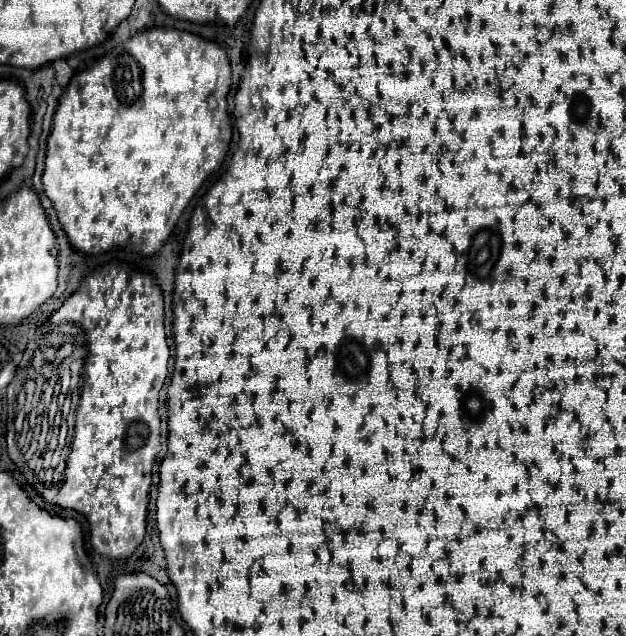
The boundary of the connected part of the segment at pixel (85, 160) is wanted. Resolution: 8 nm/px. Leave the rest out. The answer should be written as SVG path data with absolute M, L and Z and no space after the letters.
M154 26L154 28L148 28L148 30L132 36L128 42L116 46L110 54L106 54L94 66L78 72L70 80L64 94L60 96L58 110L54 114L54 126L52 126L52 134L48 138L48 152L46 152L46 166L44 166L42 182L44 182L44 194L50 198L54 210L56 210L56 216L62 224L62 230L68 236L68 242L76 250L94 256L94 254L104 254L112 248L130 246L134 252L138 252L142 256L152 256L168 240L180 214L190 204L190 200L198 192L200 184L206 180L206 176L210 172L214 172L222 164L222 160L228 152L230 140L232 140L232 124L230 124L228 110L226 110L226 94L230 90L230 60L222 49L224 48L217 43L196 34L176 30L176 28Z

